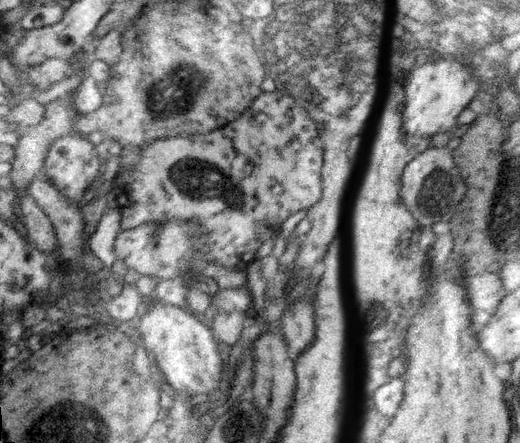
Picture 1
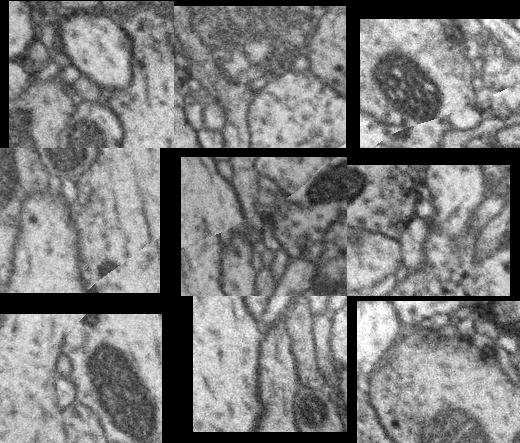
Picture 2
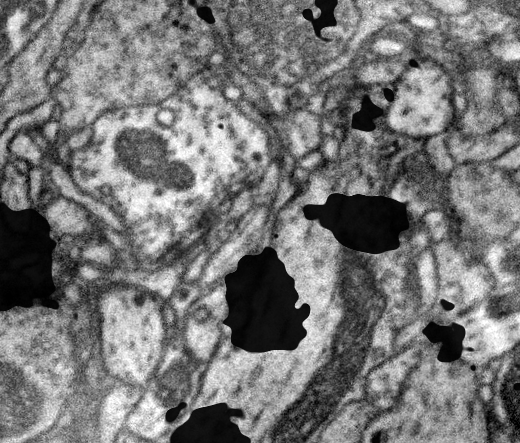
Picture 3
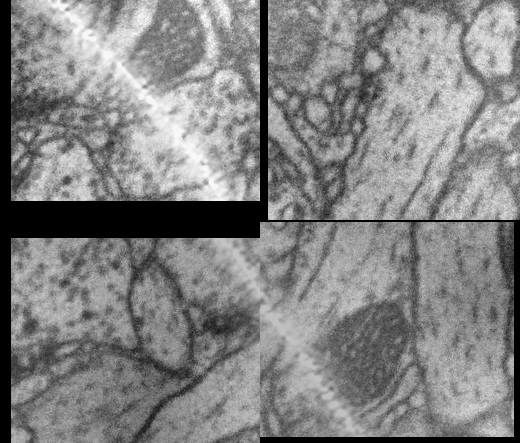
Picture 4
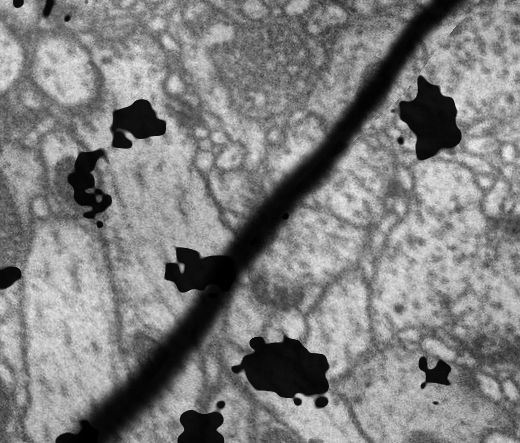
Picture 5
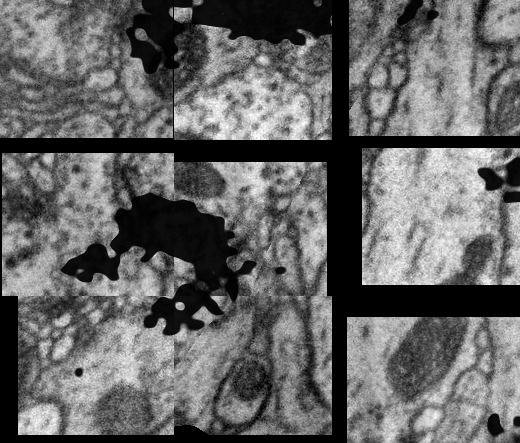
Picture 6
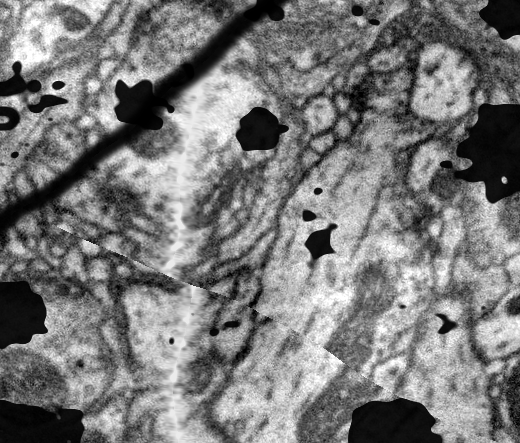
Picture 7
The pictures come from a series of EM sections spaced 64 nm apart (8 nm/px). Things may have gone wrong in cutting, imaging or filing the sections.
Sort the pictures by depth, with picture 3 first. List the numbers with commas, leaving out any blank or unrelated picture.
3, 7, 1, 2, 6, 5, 4

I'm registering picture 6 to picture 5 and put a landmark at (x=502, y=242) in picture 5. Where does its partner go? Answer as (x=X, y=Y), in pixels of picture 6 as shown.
(x=31, y=218)

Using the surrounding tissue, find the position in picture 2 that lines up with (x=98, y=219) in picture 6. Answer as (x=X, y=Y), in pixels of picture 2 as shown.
(x=442, y=243)

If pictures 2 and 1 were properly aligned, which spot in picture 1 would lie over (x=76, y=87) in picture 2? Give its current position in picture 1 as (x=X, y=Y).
(x=459, y=131)

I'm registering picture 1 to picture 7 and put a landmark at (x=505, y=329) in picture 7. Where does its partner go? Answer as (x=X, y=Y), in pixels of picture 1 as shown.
(x=506, y=334)

